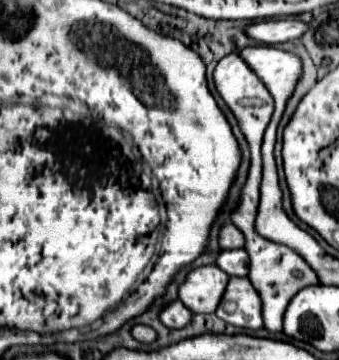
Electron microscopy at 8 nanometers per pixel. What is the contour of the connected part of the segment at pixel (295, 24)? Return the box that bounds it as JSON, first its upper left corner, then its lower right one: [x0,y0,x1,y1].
[245,20,307,44]

